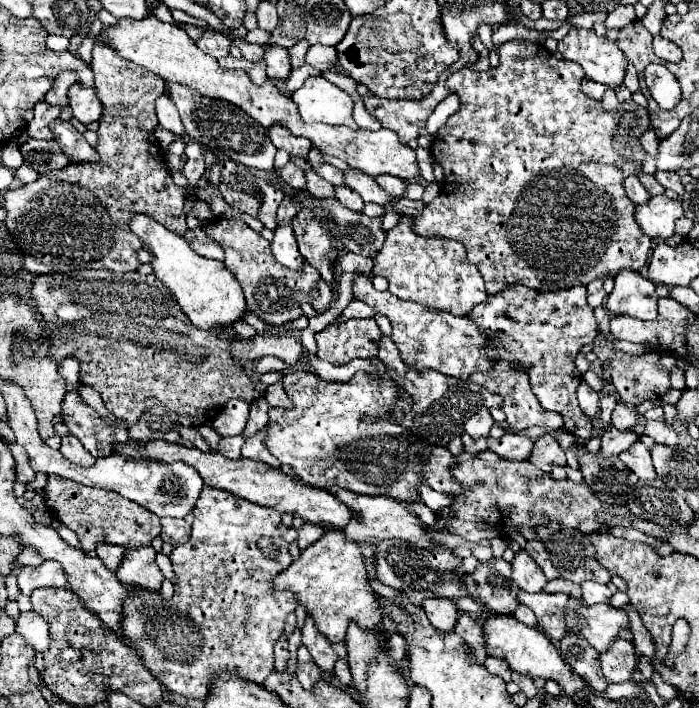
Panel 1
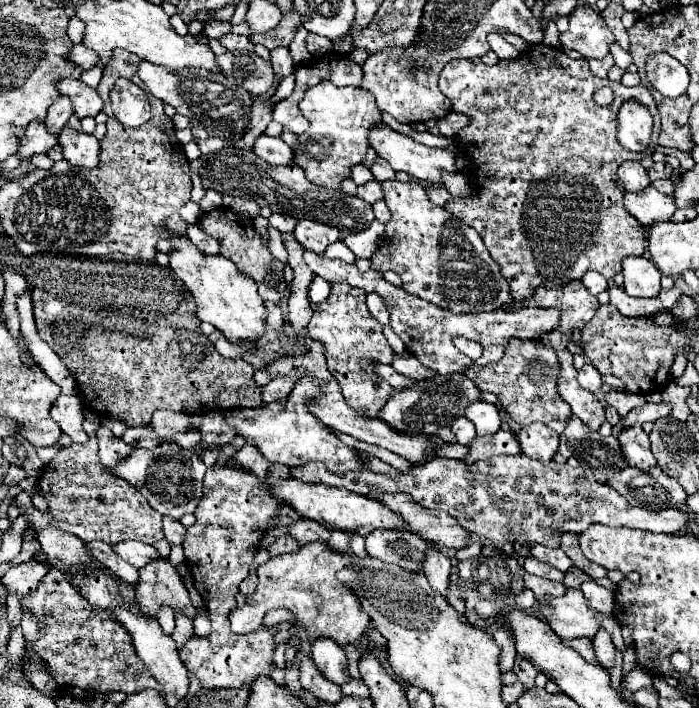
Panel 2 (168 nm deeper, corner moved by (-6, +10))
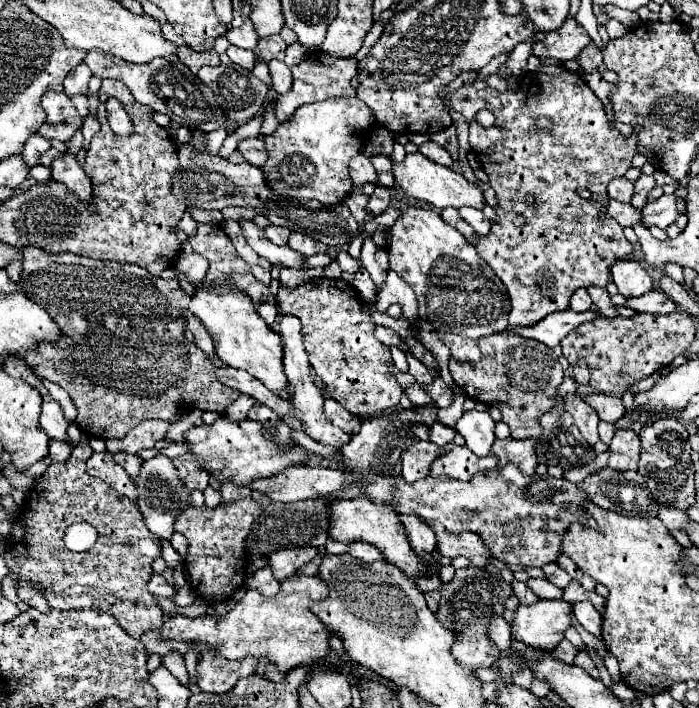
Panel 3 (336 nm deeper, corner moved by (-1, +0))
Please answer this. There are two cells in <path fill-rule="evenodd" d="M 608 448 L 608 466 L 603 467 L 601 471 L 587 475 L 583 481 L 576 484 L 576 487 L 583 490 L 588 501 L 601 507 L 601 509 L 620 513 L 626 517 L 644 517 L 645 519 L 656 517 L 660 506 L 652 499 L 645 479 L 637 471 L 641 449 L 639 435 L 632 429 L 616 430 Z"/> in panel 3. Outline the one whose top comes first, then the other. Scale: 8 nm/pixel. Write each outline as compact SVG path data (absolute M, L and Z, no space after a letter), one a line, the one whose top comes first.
M632 429L616 430L609 443L608 467L615 471L637 471L640 459L639 435Z
M603 467L601 471L595 471L587 475L583 481L576 484L579 490L587 495L588 501L601 507L601 509L620 513L626 517L645 519L656 517L660 506L652 499L649 488L645 484L645 479L639 475L638 471L627 470L625 472L615 471L611 467Z

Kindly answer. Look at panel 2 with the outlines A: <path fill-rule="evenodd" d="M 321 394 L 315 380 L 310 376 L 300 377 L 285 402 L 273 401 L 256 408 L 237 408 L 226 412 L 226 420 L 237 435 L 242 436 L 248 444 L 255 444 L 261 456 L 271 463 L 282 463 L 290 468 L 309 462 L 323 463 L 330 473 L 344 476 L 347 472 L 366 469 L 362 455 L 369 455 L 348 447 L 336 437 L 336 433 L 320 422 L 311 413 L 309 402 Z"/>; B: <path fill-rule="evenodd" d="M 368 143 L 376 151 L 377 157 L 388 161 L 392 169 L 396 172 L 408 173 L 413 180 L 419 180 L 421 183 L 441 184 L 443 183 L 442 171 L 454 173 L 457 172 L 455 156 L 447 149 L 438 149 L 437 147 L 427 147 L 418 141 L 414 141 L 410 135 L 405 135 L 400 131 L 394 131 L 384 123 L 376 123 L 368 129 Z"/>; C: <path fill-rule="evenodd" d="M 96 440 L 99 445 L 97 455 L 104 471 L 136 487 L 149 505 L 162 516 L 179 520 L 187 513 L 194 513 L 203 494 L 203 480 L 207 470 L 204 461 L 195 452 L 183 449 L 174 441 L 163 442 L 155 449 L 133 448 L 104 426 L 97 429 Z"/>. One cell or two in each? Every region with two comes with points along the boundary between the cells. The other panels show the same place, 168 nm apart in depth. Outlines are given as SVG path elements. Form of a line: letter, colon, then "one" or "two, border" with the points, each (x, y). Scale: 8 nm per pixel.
A: one
B: one
C: two, border (133, 448), (113, 467), (103, 466)

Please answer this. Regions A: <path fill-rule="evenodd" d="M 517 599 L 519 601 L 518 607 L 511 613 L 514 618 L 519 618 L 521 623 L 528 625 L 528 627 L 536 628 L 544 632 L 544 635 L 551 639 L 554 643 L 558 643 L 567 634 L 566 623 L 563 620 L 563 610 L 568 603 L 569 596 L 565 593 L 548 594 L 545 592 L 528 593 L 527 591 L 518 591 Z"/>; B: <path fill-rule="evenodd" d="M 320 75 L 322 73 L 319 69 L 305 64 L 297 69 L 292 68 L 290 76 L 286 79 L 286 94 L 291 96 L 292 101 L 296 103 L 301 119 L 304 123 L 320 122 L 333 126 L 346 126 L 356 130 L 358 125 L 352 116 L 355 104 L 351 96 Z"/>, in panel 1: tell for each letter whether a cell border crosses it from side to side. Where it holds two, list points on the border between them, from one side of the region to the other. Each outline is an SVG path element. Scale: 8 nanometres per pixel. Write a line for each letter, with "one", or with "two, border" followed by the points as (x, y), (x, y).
A: two, border (519, 603), (522, 602), (530, 609), (535, 616), (537, 624)
B: two, border (319, 76), (311, 76), (290, 95)

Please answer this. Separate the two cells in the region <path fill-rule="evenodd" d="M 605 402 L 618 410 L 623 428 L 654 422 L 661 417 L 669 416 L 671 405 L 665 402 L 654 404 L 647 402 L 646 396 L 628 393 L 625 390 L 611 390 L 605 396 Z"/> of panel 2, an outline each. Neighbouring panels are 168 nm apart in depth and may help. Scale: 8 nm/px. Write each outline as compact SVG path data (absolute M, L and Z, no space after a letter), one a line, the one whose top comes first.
M617 389L609 391L605 398L605 402L608 405L611 405L611 407L615 407L616 410L618 410L618 414L620 414L621 418L628 415L632 409L647 403L646 396L644 395L637 395L635 393L628 393L628 391Z
M665 402L654 404L644 403L644 405L638 406L632 409L628 415L622 417L623 428L627 429L629 426L643 425L647 422L654 422L661 417L669 416L671 412L671 405Z

